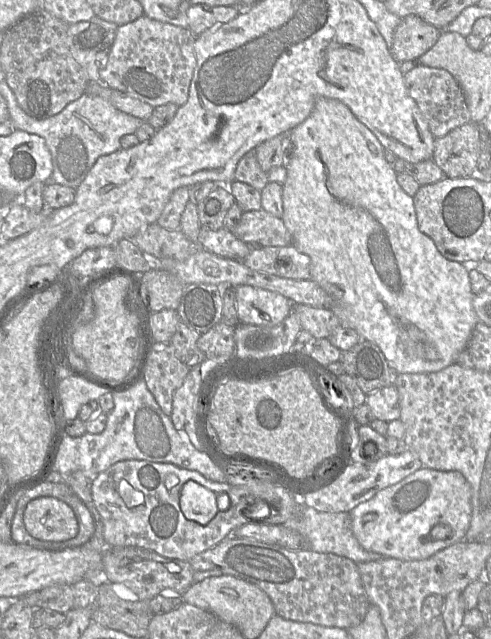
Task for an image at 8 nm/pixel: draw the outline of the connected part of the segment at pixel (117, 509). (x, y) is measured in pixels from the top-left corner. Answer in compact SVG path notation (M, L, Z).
M146 460L119 461L94 477L91 482L92 503L103 523L105 547L138 547L153 551L165 558L189 562L197 554L214 547L232 535L238 527L248 523L256 523L251 520L255 508L251 508L251 505L248 506L248 501L243 498L238 500L237 505L231 505L228 510L218 510L207 525L200 525L188 520L179 505L180 492L187 481L195 481L214 492L216 496L230 489L229 483L209 480L197 471L183 469L171 463Z

